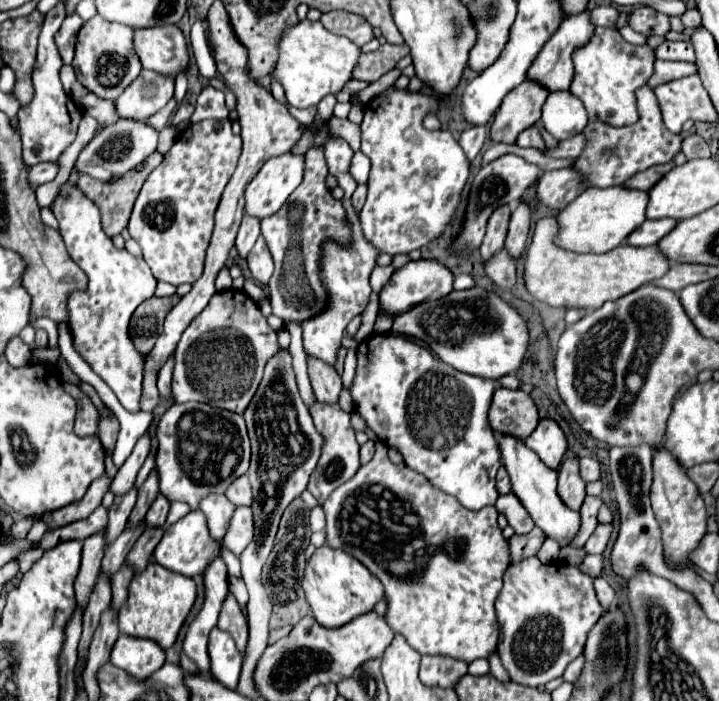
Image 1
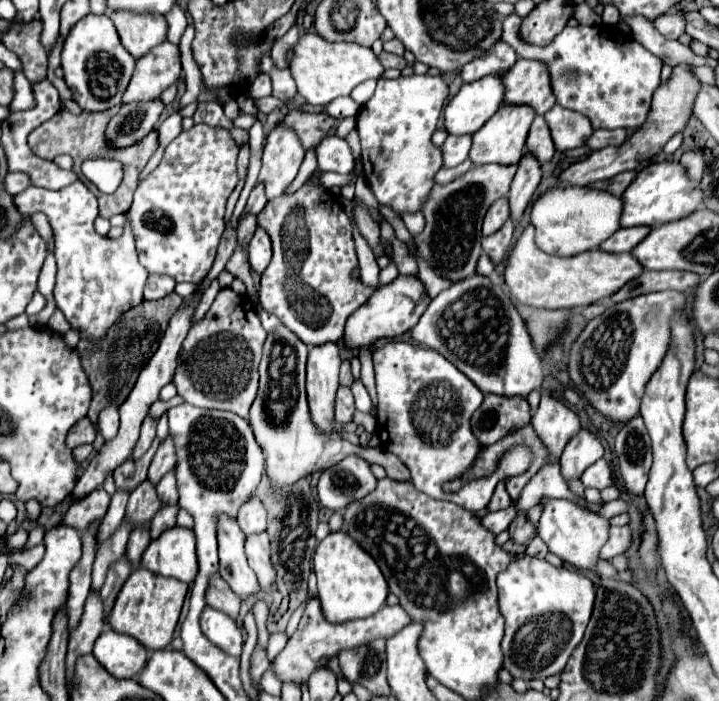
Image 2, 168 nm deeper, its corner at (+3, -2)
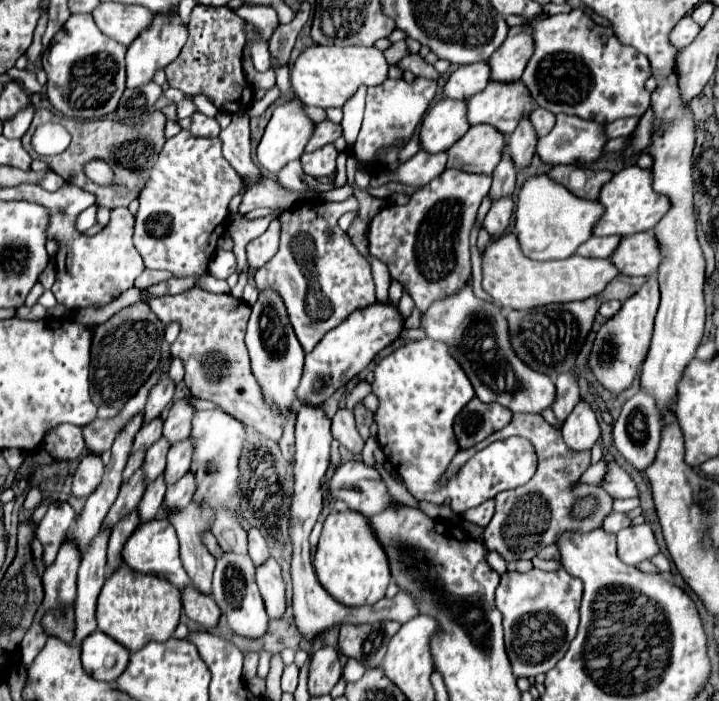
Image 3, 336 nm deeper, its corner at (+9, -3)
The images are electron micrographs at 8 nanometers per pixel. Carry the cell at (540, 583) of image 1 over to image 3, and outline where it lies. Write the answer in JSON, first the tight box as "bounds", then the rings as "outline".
{"bounds":[495,567,581,677],"outline":[[[563,567],[549,573],[541,569],[531,569],[529,573],[507,571],[501,577],[495,603],[503,615],[505,647],[517,677],[535,677],[539,673],[547,673],[565,655],[577,633],[581,593],[581,581],[567,575]]]}

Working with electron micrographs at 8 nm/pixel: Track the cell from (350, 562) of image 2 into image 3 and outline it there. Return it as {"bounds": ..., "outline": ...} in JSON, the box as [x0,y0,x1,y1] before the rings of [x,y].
{"bounds":[313,511,391,607],"outline":[[[331,511],[323,523],[317,553],[313,557],[319,583],[347,607],[373,605],[385,597],[385,589],[391,581],[391,569],[387,567],[387,553],[379,547],[371,523],[357,511]]]}

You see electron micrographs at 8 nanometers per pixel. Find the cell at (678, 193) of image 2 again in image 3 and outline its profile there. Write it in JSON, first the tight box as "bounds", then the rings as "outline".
{"bounds":[593,165,669,237],"outline":[[[637,165],[621,169],[609,183],[605,183],[603,191],[599,193],[599,203],[605,207],[605,213],[601,215],[599,223],[595,223],[593,235],[597,237],[607,237],[607,235],[619,235],[627,237],[633,233],[649,231],[659,223],[659,219],[667,213],[669,209],[669,199],[665,195],[659,195],[651,189],[651,171],[649,169],[639,169]]]}

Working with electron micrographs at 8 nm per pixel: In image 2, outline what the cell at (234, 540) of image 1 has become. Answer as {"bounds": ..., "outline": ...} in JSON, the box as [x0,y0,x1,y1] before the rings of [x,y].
{"bounds":[245,532,275,588],"outline":[[[265,532],[261,534],[247,534],[245,538],[245,556],[251,566],[251,570],[257,574],[257,580],[263,588],[271,586],[275,582],[275,570],[269,560],[269,538]]]}

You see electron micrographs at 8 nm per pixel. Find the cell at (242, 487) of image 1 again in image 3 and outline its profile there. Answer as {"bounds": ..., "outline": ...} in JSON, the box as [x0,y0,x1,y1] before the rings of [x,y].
{"bounds":[249,527,269,567],"outline":[[[253,527],[249,531],[249,557],[253,559],[253,563],[259,567],[269,559],[269,547],[267,541],[263,539],[261,531],[257,527]]]}

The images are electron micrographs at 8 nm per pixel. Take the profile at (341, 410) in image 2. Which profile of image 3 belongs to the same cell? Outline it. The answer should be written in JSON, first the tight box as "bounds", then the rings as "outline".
{"bounds":[331,409,365,453],"outline":[[[339,409],[333,417],[333,427],[331,427],[333,437],[347,447],[351,453],[361,453],[365,447],[365,439],[357,433],[355,427],[355,419],[353,419],[353,411],[351,409]]]}

